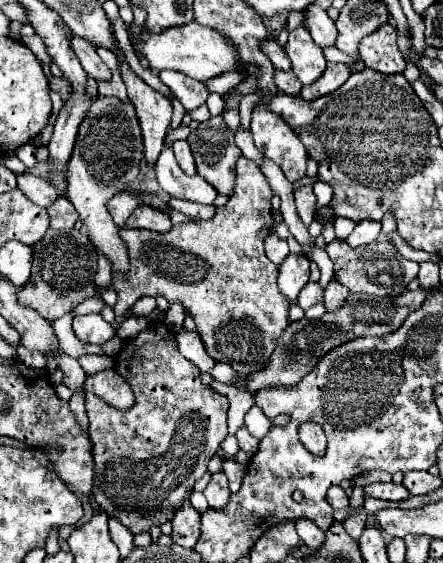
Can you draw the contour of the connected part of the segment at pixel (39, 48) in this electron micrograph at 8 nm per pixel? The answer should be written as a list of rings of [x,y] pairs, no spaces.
[[[36,33],[31,36],[23,36],[21,41],[35,54],[41,63],[50,64],[52,62],[52,59],[47,52],[47,47],[42,38]]]

